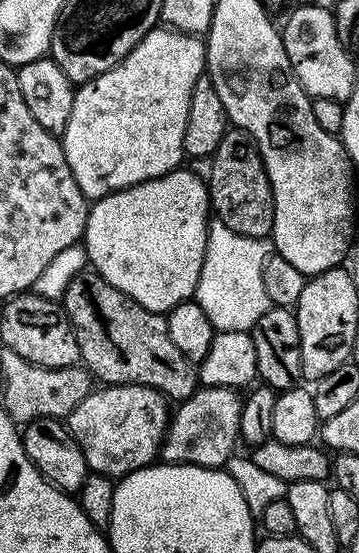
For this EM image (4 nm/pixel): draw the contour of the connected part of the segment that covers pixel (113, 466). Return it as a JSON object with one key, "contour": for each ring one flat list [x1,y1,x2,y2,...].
{"contour":[[105,385,94,388,75,407,67,418,67,424,73,438,85,452,90,470,120,479,158,460,170,416,171,409,166,398,151,387]]}

